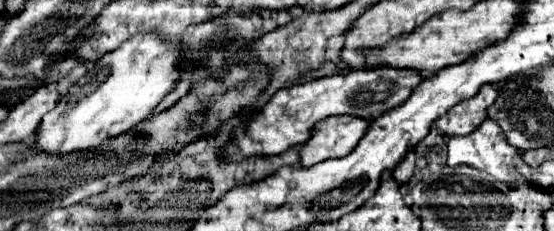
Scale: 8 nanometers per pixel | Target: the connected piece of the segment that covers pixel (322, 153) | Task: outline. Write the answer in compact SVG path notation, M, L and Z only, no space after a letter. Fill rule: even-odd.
M331 116L315 124L311 138L299 150L301 166L309 168L323 160L347 156L367 130L367 120L353 116Z

